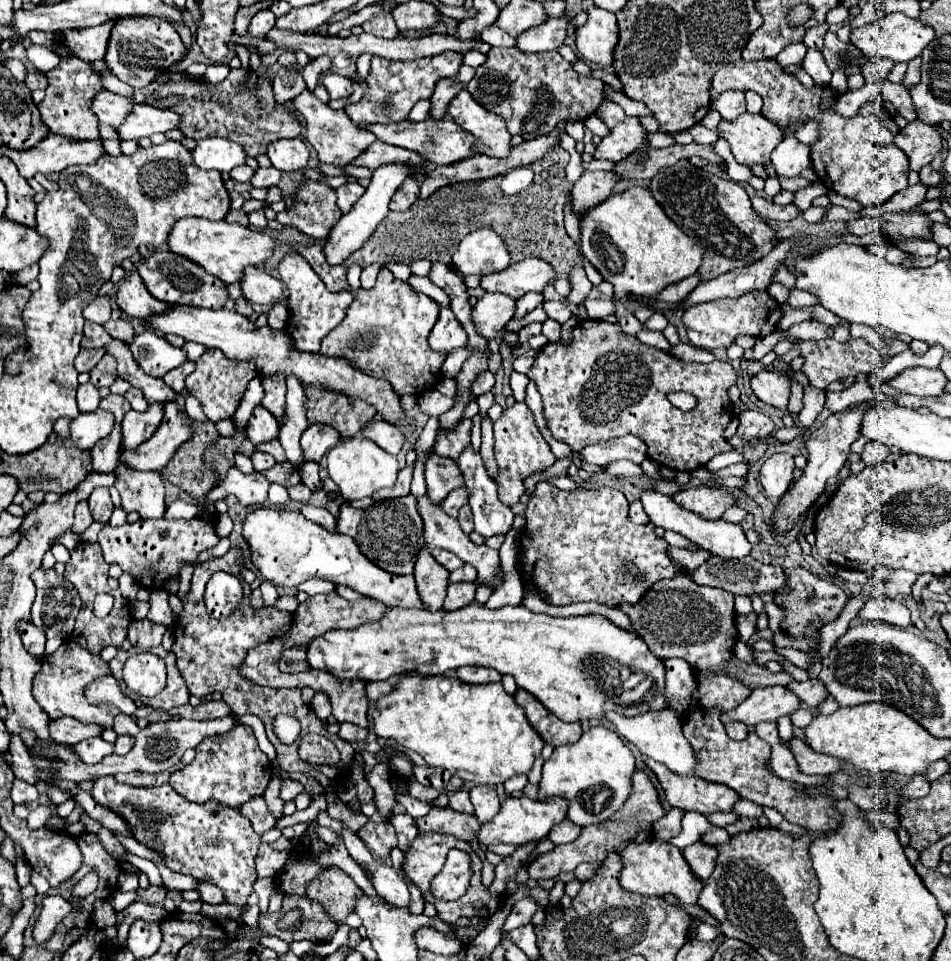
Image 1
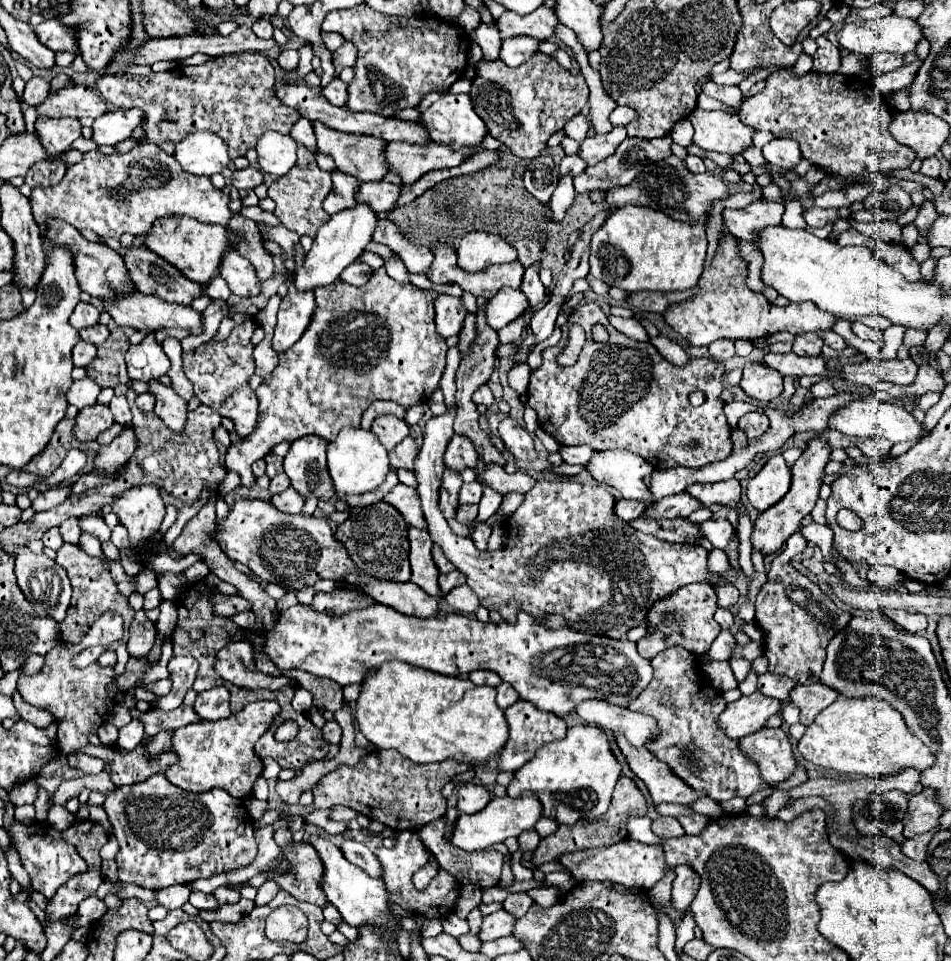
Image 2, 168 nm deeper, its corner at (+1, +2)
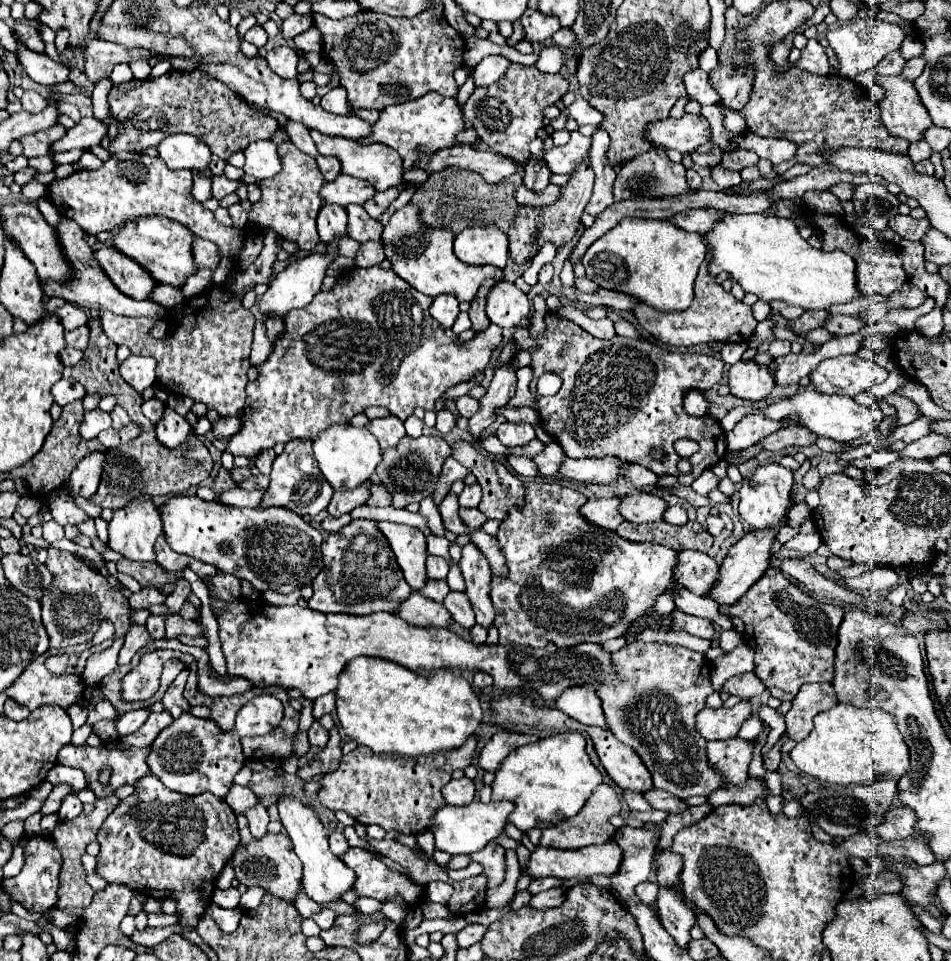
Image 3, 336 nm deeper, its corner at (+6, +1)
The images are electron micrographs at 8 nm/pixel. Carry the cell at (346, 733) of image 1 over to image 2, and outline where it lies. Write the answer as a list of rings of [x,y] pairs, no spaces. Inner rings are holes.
[[[327,721],[325,727],[323,727],[323,739],[325,739],[327,743],[331,743],[331,745],[339,745],[341,733],[343,733],[343,731],[341,731],[341,727],[339,727],[337,721]]]

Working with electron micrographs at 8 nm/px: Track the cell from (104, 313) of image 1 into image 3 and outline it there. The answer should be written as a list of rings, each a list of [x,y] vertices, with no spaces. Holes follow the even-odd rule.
[[[64,304],[62,308],[58,308],[56,310],[56,314],[60,316],[60,322],[64,324],[64,328],[66,330],[74,330],[74,328],[78,328],[78,326],[84,326],[86,322],[88,322],[88,318],[86,318],[86,314],[84,314],[84,310],[80,308],[80,306],[76,306],[76,304]]]

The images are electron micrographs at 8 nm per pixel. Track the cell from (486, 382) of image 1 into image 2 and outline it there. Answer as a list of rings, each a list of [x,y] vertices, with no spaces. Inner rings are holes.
[[[487,383],[481,385],[481,387],[473,393],[473,401],[475,401],[475,403],[483,403],[483,405],[491,405],[491,403],[493,403],[493,395],[491,395],[491,389],[489,389]]]

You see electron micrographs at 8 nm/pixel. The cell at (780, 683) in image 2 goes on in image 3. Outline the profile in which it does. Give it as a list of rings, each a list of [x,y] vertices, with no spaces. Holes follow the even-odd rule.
[[[746,672],[746,674],[738,674],[738,676],[728,678],[720,692],[734,694],[740,698],[754,698],[754,696],[760,696],[764,690],[766,690],[766,686],[752,672]]]

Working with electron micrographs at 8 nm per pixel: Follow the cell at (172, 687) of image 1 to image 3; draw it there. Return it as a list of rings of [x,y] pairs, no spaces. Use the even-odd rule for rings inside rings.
[[[188,668],[186,670],[182,670],[178,676],[176,676],[176,680],[170,684],[170,688],[166,690],[166,694],[164,694],[164,706],[166,706],[166,710],[168,708],[172,708],[172,706],[180,706],[182,710],[188,710],[190,706],[188,706],[188,702],[184,700],[184,696],[182,696],[182,690],[184,690],[184,684],[186,684],[186,678],[188,678]]]

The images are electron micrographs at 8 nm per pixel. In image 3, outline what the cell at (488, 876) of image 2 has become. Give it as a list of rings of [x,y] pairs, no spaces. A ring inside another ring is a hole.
[[[496,842],[490,844],[490,850],[480,850],[478,854],[472,854],[474,862],[480,862],[484,866],[484,874],[488,878],[488,888],[500,886],[504,882],[504,848],[498,846]]]

